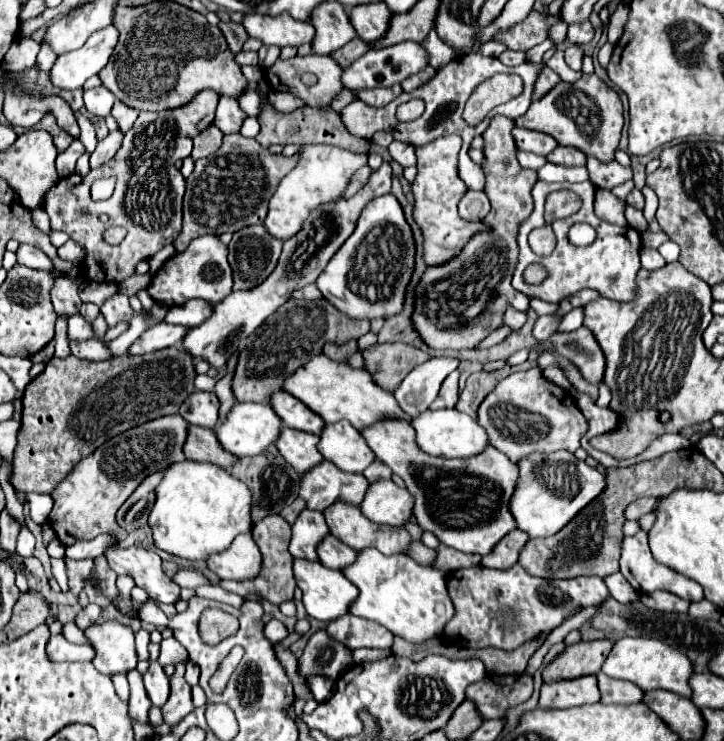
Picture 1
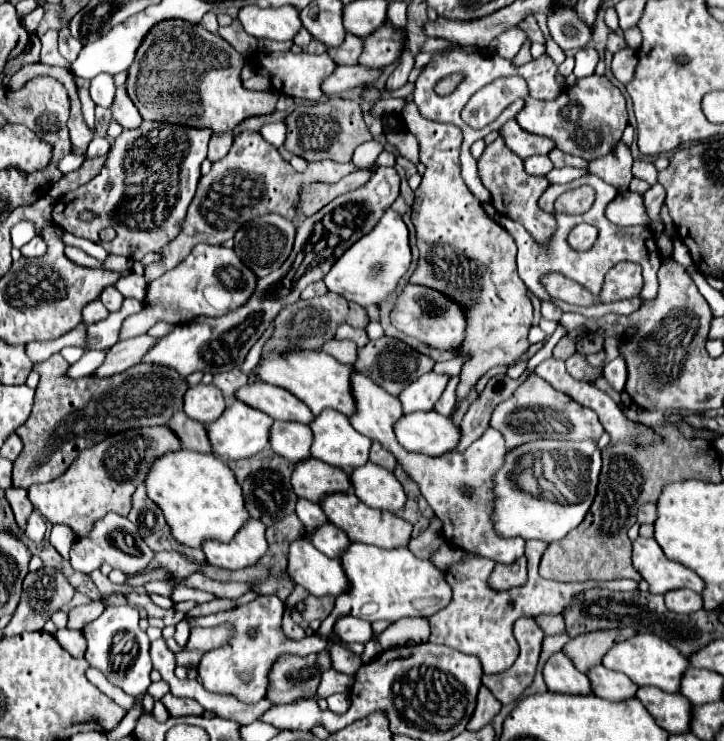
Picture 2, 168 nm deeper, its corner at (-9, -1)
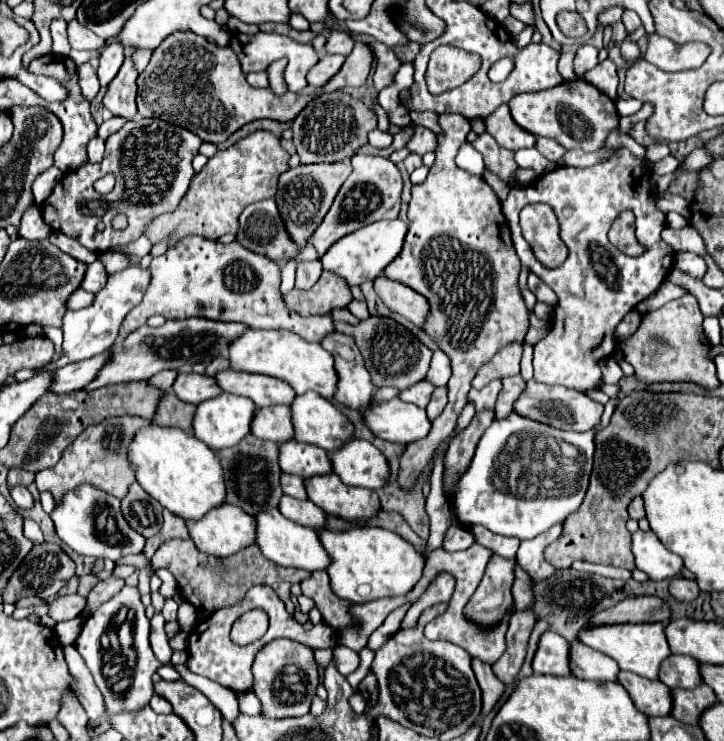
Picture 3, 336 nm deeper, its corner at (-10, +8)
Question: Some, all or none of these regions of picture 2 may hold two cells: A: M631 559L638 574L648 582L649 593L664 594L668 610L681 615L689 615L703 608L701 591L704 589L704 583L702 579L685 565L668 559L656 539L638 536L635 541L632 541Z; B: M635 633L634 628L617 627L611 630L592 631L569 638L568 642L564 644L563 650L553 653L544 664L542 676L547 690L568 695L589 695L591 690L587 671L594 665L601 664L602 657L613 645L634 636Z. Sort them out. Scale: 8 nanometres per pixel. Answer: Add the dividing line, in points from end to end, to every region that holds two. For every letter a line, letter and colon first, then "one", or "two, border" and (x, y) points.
A: two, border (700, 593), (683, 587), (673, 588), (665, 594)
B: two, border (563, 650), (573, 665), (586, 674)

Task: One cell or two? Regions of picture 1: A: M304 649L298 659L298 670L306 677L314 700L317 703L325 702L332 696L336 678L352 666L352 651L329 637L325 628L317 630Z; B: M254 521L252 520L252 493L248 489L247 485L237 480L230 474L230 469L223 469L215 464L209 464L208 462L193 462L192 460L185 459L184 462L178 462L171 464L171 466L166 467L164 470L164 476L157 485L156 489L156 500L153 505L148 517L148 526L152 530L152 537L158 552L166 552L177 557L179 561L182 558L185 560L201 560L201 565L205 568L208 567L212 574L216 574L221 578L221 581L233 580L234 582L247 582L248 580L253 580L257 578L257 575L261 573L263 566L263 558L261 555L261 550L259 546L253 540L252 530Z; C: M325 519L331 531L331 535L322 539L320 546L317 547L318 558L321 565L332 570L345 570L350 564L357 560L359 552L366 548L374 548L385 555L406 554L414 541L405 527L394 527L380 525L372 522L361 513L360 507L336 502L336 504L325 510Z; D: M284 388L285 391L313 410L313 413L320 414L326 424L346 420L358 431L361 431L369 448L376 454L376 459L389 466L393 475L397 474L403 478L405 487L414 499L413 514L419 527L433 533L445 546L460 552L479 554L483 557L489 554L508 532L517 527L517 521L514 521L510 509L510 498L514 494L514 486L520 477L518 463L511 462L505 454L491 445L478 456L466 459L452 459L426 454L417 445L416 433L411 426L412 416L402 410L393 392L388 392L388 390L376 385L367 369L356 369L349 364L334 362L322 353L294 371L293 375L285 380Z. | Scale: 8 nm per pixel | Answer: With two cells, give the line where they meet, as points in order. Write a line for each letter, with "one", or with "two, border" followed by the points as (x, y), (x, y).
A: two, border (306, 677), (309, 674), (319, 674), (335, 679)
B: two, border (251, 533), (238, 534), (226, 549), (213, 553), (204, 564)
C: two, border (331, 535), (352, 547), (357, 553)
D: two, border (410, 424), (403, 419), (384, 419), (361, 431)

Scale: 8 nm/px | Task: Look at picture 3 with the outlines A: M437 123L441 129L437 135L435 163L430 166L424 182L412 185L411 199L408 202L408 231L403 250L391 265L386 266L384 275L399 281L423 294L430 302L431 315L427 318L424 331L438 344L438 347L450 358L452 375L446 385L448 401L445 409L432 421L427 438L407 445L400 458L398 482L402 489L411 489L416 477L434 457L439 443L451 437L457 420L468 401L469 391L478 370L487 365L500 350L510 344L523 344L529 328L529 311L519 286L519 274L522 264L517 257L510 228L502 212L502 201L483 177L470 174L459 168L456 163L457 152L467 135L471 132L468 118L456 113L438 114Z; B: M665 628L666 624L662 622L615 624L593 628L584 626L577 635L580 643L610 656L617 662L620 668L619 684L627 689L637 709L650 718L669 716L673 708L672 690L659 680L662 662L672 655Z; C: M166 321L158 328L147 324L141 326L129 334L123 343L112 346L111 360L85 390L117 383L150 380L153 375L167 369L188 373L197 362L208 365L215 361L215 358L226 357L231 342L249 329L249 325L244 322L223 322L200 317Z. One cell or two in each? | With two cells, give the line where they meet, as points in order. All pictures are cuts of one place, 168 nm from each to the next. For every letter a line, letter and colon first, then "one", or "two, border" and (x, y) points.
A: one
B: two, border (620, 671), (628, 670), (658, 680)
C: one

